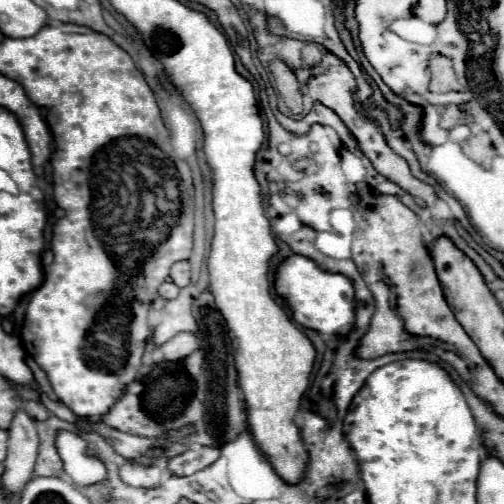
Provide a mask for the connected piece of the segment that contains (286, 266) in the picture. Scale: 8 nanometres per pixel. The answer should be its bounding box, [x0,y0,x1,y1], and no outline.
[275,254,355,336]

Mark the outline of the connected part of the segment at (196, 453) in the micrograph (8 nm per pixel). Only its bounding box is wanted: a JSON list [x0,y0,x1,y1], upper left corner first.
[167,446,219,476]

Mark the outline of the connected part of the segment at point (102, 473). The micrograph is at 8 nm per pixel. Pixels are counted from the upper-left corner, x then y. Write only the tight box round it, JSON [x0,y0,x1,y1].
[55,430,107,486]

